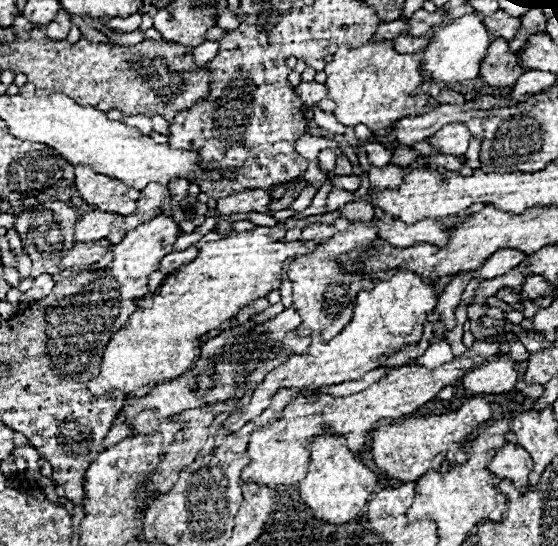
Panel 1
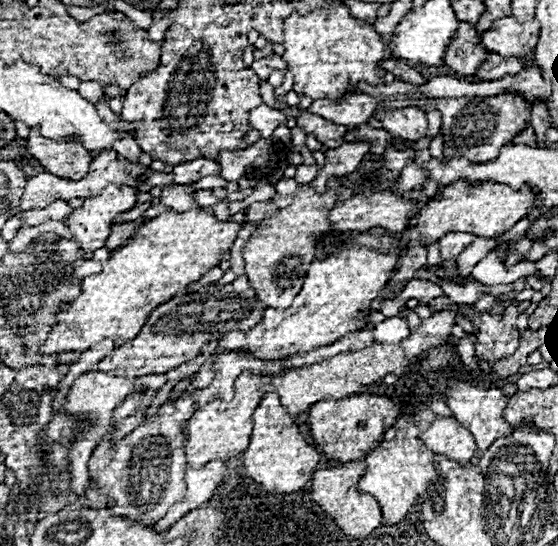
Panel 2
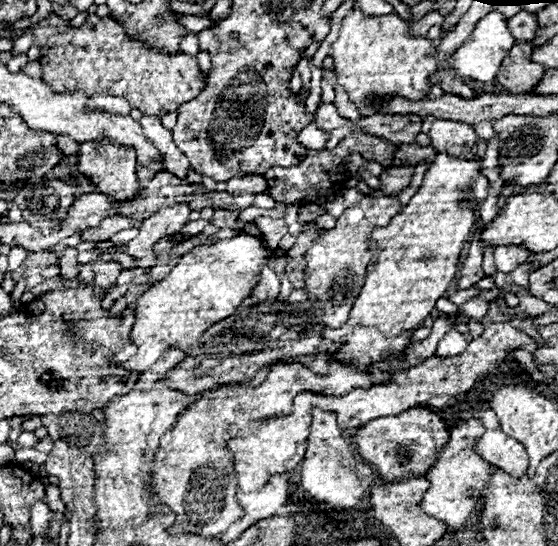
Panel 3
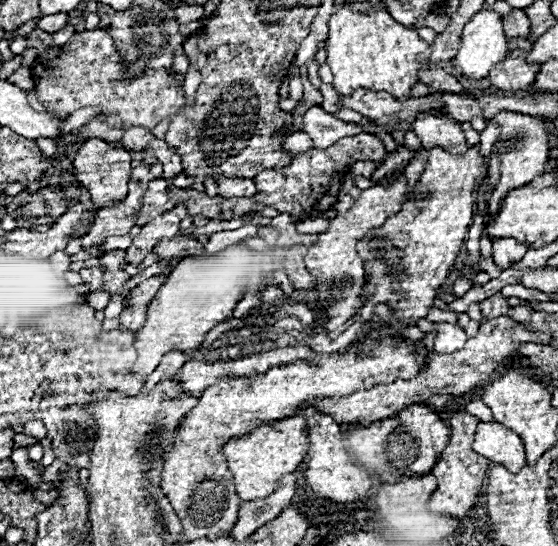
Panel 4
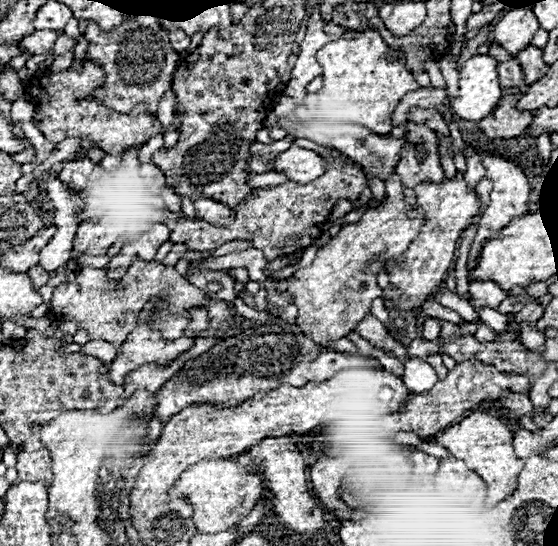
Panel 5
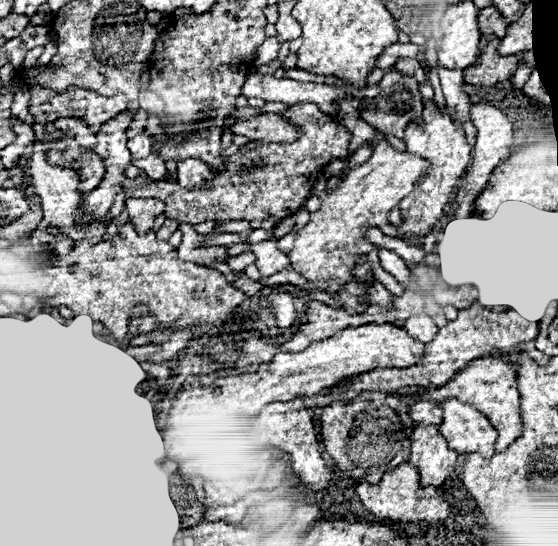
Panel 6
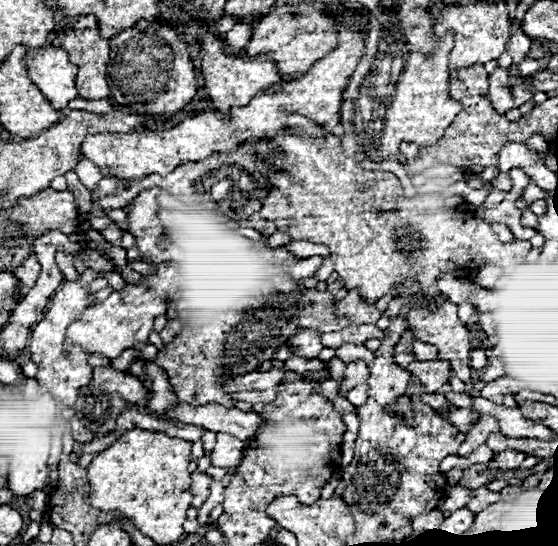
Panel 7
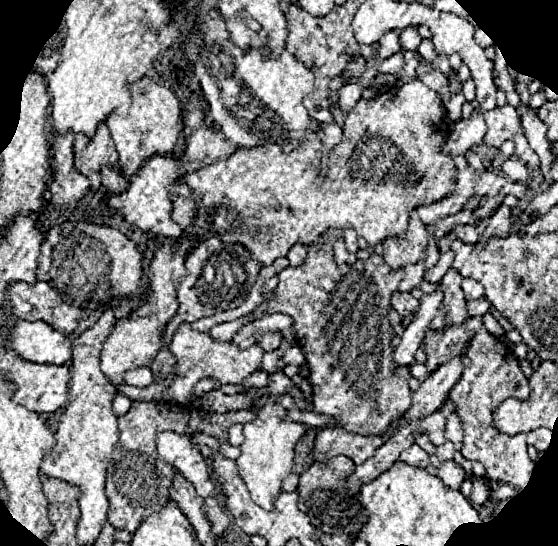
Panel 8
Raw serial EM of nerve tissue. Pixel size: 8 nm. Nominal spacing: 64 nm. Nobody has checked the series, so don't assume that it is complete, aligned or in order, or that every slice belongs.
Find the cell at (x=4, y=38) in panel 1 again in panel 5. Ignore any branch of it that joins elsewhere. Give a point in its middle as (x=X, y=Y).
(x=20, y=23)

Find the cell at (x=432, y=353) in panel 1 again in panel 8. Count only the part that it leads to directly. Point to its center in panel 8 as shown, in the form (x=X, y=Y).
(x=142, y=377)

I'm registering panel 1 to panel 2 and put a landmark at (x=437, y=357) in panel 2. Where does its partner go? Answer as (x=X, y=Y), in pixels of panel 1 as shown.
(x=490, y=374)

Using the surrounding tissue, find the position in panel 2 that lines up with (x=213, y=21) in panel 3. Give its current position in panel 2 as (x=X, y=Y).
(x=164, y=0)

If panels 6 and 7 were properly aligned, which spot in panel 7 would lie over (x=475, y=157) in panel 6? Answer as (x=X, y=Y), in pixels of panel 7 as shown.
(x=25, y=336)

